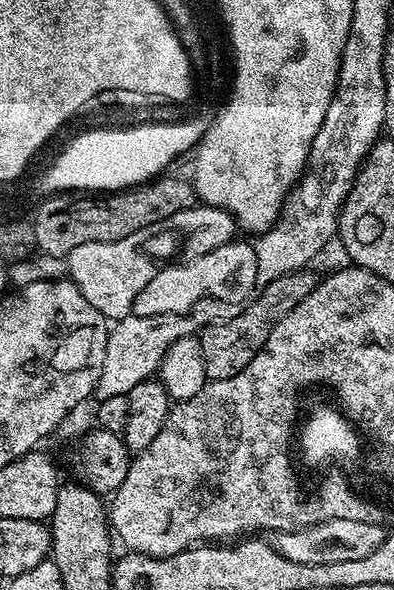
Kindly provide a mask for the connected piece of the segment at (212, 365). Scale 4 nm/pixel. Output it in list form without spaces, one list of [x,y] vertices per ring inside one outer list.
[[[307,267],[297,269],[291,273],[280,275],[276,279],[265,282],[257,290],[256,296],[249,303],[244,304],[231,317],[226,317],[223,321],[214,321],[206,330],[201,330],[198,342],[200,351],[204,351],[204,371],[207,381],[219,381],[220,379],[232,379],[232,375],[240,375],[252,359],[264,347],[268,335],[272,335],[272,327],[296,307],[318,285],[319,274],[313,273],[313,268]]]

